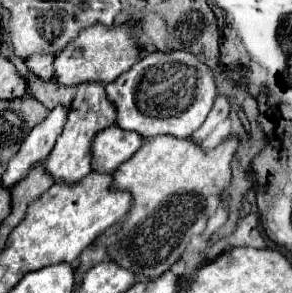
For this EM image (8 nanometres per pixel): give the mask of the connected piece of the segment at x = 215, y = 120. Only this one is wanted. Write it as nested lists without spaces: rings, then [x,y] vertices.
[[[217,96],[215,98],[215,104],[213,104],[213,110],[209,112],[209,116],[207,116],[207,120],[201,124],[201,128],[191,136],[195,142],[201,142],[219,122],[223,122],[223,120],[227,120],[229,118],[229,112],[231,112],[231,102],[229,102],[229,98],[227,96]]]

